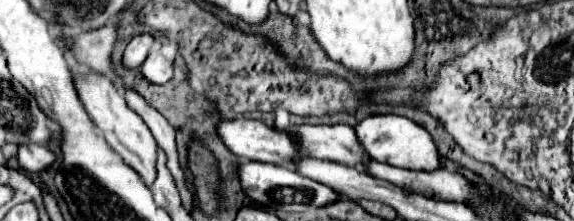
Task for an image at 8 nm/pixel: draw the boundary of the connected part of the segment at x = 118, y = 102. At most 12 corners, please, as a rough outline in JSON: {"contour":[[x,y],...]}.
{"contour":[[103,74],[75,76],[87,114],[109,146],[155,180],[157,142]]}

